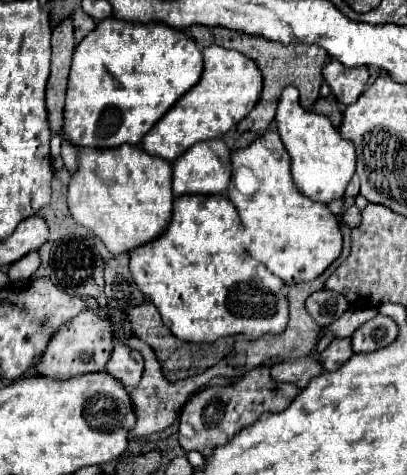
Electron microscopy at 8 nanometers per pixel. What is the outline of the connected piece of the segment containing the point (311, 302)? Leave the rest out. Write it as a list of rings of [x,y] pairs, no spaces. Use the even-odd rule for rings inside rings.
[[[314,292],[306,300],[306,310],[314,318],[318,326],[328,326],[334,320],[338,320],[346,312],[346,302],[342,294],[336,292]]]

